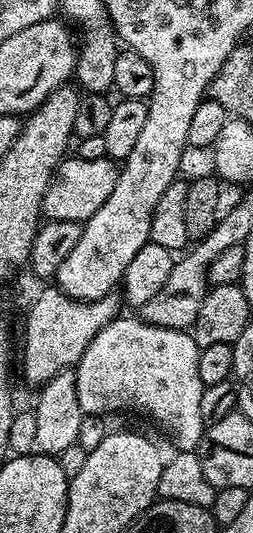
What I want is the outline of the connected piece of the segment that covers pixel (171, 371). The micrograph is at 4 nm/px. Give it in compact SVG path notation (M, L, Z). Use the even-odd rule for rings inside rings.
M117 317L95 336L90 347L76 366L78 401L85 415L109 415L108 413L145 413L168 432L170 440L181 453L199 450L200 440L206 437L206 422L202 415L205 385L198 373L200 347L189 332L151 325L132 317Z

